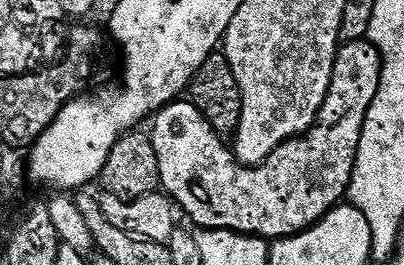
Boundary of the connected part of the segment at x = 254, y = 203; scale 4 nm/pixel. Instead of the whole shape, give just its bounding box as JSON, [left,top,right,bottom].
[150,39,384,239]

